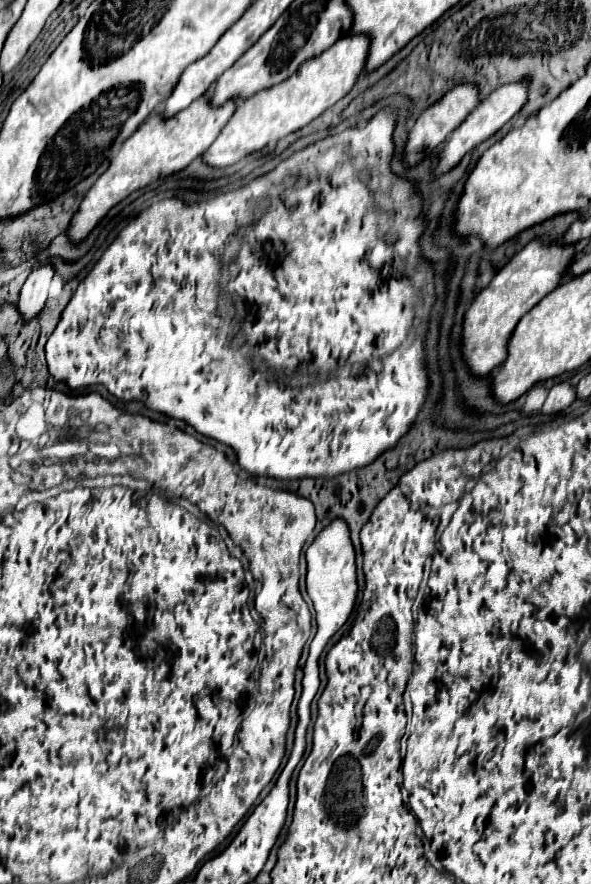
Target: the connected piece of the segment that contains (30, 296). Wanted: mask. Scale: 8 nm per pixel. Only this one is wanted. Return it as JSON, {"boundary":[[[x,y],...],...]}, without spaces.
{"boundary":[[[45,262],[45,264],[37,264],[31,270],[31,274],[27,276],[27,280],[21,288],[21,296],[19,296],[19,310],[23,312],[23,316],[27,320],[37,316],[43,310],[53,274],[55,274],[53,264]]]}

